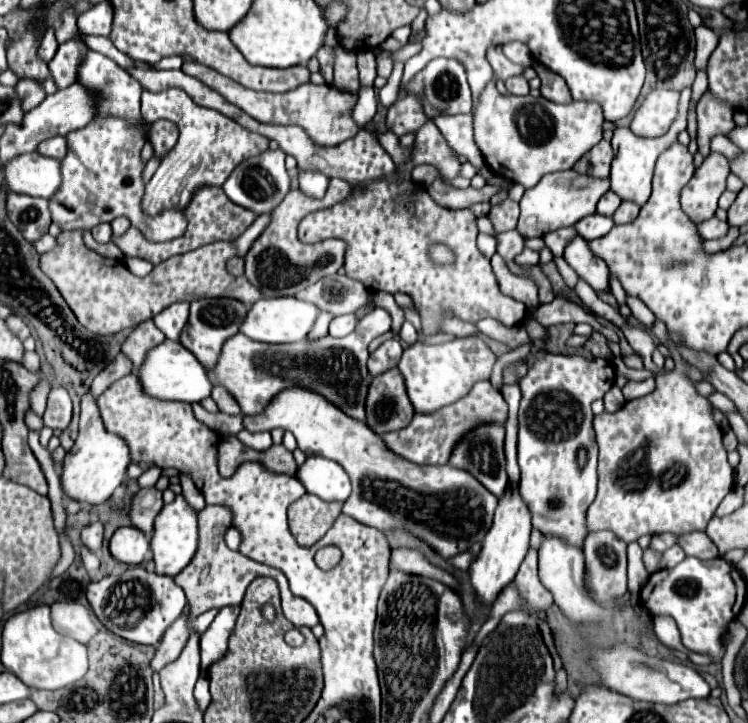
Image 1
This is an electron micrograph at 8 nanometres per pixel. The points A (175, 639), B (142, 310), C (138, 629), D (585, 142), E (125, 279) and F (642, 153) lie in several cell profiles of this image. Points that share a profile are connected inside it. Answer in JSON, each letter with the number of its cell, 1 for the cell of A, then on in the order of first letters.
{"A":1,"B":2,"C":3,"D":4,"E":2,"F":5}

